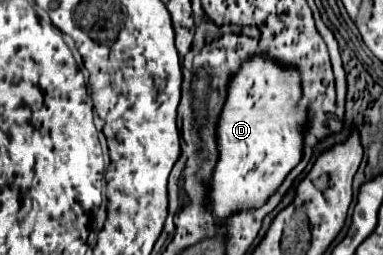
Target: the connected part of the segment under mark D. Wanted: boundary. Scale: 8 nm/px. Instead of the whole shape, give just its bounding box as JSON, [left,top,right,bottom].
[209,55,307,217]

